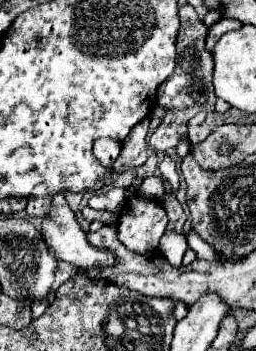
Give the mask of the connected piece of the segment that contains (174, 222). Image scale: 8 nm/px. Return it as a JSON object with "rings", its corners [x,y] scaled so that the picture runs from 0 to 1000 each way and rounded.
{"rings":[[[645,553],[629,570],[652,615],[660,615],[660,638],[652,638],[652,661],[691,661],[715,667],[715,644],[723,644],[723,604],[699,581],[699,570],[684,564],[684,553]]]}

